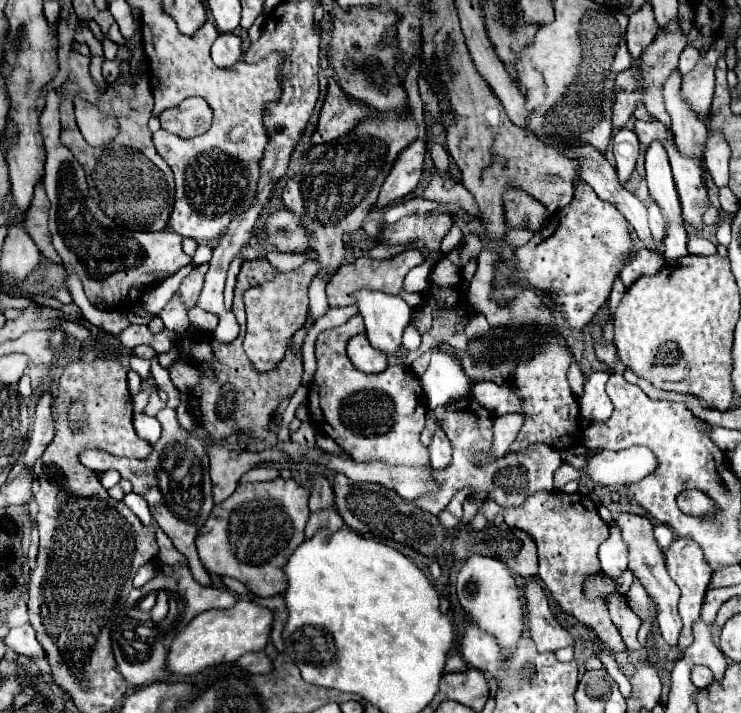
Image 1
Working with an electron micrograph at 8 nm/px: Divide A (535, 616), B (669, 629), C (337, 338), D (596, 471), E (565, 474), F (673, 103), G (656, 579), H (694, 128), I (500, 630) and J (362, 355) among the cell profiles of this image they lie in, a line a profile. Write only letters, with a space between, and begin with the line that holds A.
A
B G
C
D
E
F H
I
J

